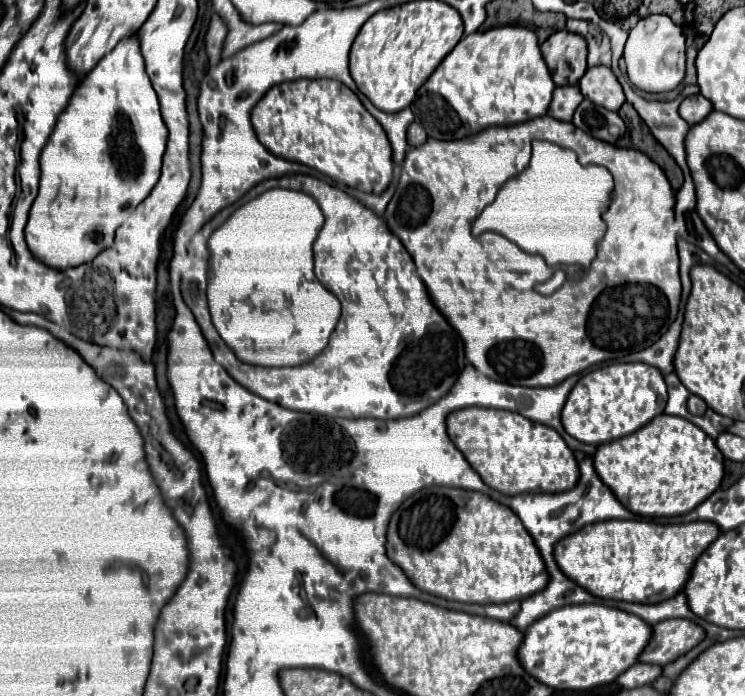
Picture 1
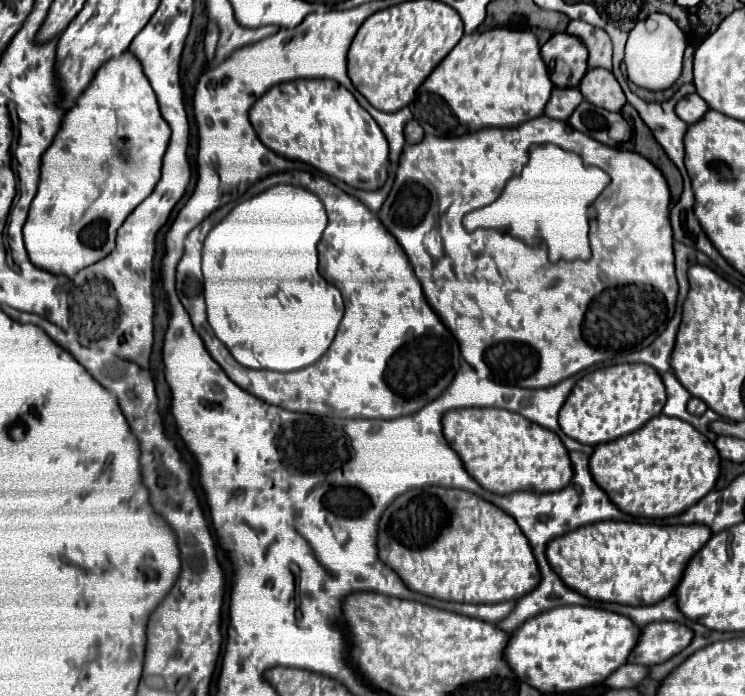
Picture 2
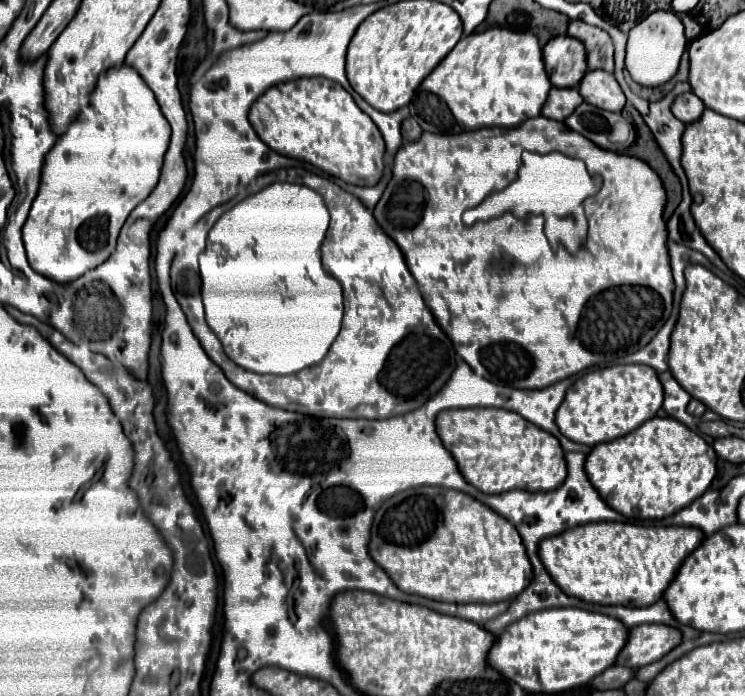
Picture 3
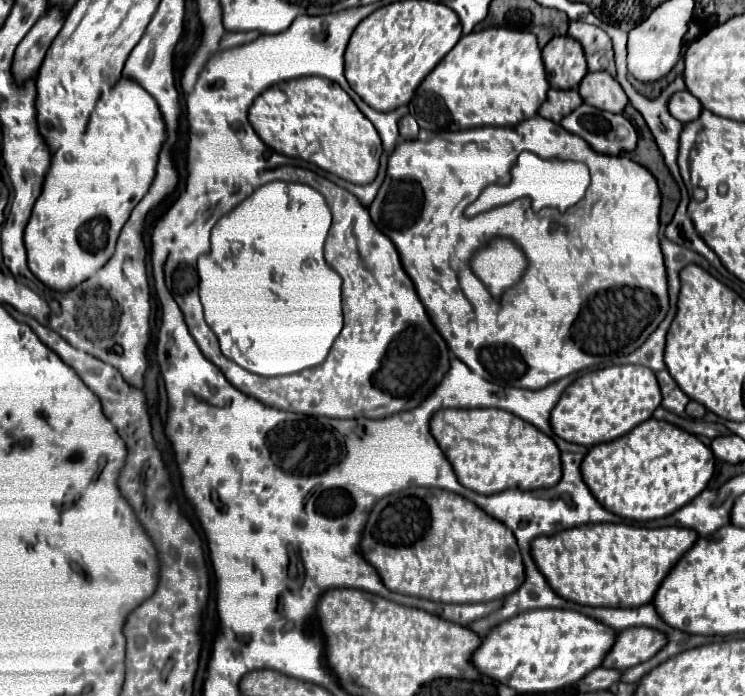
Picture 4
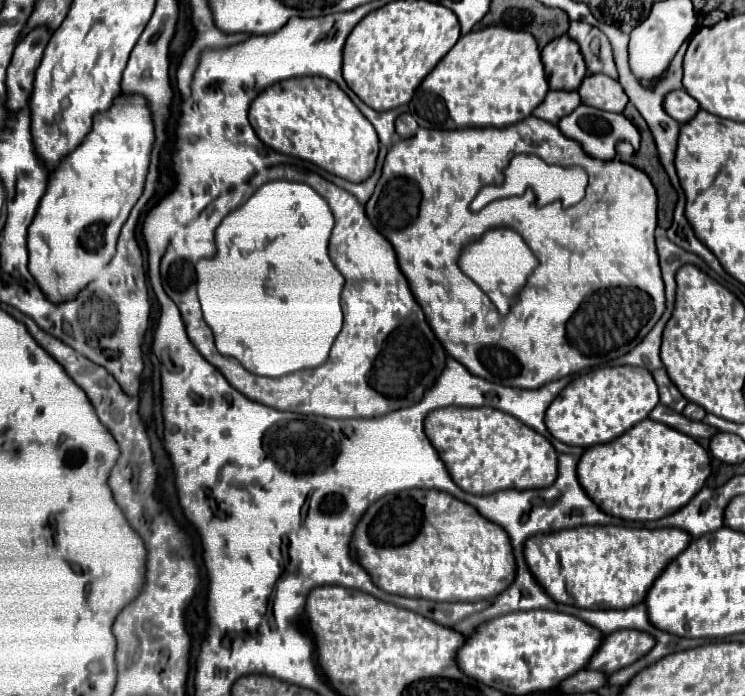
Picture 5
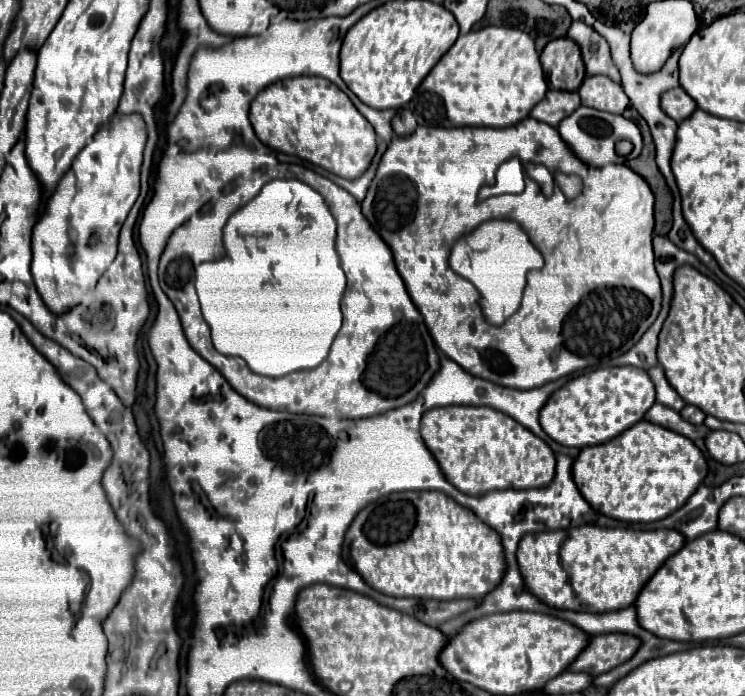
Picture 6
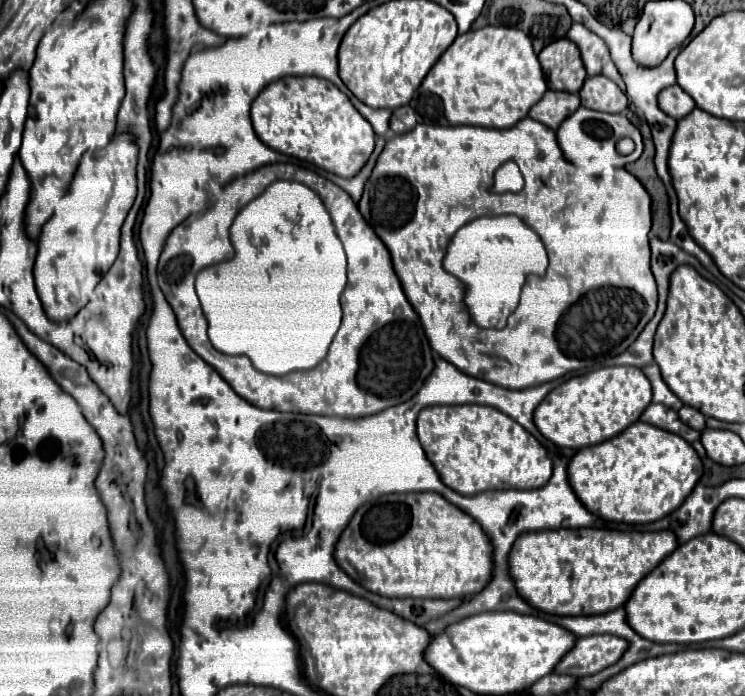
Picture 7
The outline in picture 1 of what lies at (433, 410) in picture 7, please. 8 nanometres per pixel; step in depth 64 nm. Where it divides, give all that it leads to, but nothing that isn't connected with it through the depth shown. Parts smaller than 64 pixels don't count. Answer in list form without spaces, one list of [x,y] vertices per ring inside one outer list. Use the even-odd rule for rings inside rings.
[[[462,408],[448,414],[446,430],[482,482],[502,494],[562,492],[574,488],[578,482],[578,462],[562,436],[516,412]]]

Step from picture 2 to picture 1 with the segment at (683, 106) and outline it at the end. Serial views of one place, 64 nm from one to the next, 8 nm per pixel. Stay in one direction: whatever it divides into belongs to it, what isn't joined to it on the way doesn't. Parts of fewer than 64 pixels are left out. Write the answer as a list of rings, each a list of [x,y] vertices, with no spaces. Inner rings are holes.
[[[694,94],[694,96],[684,98],[678,112],[692,126],[692,124],[698,124],[700,120],[704,120],[704,116],[708,116],[708,112],[712,112],[712,104],[702,94]]]

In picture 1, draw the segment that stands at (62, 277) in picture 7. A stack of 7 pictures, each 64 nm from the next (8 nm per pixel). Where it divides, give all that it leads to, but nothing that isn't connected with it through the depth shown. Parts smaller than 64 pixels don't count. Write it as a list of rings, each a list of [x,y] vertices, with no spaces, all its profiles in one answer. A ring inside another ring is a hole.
[[[132,36],[132,40],[128,40],[128,44],[120,44],[120,48],[116,48],[116,52],[112,52],[112,56],[104,56],[104,60],[100,60],[100,64],[92,70],[92,76],[88,80],[84,80],[84,84],[80,84],[80,88],[74,90],[66,110],[60,114],[58,124],[46,144],[46,148],[42,150],[40,156],[40,192],[30,208],[30,216],[28,216],[28,224],[24,228],[26,234],[26,244],[28,250],[42,262],[48,264],[50,268],[56,270],[68,270],[68,268],[76,268],[80,264],[92,262],[102,250],[110,248],[114,244],[114,232],[116,228],[122,224],[124,216],[130,214],[154,188],[154,184],[160,178],[160,168],[162,168],[162,156],[166,150],[166,140],[168,140],[168,128],[160,116],[160,108],[158,108],[158,96],[154,92],[154,88],[150,86],[150,78],[144,70],[144,60],[140,54],[140,46],[138,46],[138,38]]]

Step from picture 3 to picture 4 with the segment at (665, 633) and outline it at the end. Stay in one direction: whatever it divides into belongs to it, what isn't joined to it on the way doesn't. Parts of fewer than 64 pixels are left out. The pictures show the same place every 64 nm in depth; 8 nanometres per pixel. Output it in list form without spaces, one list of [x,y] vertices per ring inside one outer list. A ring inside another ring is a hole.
[[[626,628],[616,634],[614,646],[606,654],[602,668],[626,670],[652,658],[666,644],[666,636],[652,628]]]

